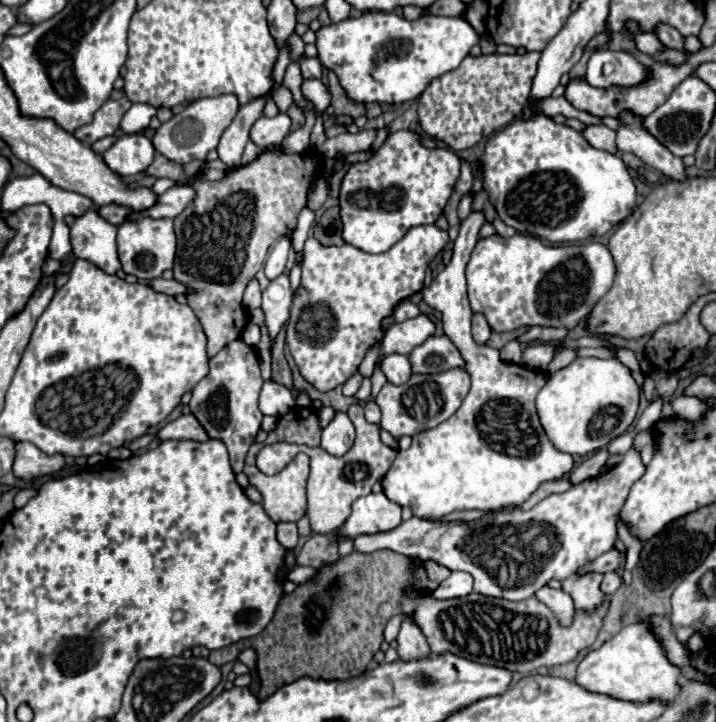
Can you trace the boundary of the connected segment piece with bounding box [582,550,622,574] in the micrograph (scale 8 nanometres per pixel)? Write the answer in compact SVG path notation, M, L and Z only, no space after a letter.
M610 550L610 552L602 554L600 558L596 558L594 562L586 564L586 568L584 568L582 574L588 574L588 572L602 572L602 574L614 572L618 568L620 560L622 560L622 554L618 550Z

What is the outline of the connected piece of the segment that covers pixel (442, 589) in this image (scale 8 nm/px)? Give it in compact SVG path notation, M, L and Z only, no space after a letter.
M452 572L450 578L446 578L440 586L438 592L432 592L434 598L444 600L444 598L462 598L472 592L472 576L468 572Z

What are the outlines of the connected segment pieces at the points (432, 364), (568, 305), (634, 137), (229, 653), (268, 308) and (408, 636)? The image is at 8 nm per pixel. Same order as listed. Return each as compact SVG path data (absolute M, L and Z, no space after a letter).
M430 336L430 340L414 348L410 354L410 364L414 374L438 374L466 366L464 358L448 336Z
M494 234L474 246L466 280L472 312L482 312L494 332L510 332L522 326L574 328L610 290L614 260L600 242L546 246L536 236L502 238Z
M624 110L618 114L618 148L620 152L630 152L638 156L644 164L660 170L668 178L684 180L684 164L682 158L674 156L666 146L662 146L646 128L644 118Z
M378 550L372 554L360 554L352 552L350 556L340 558L334 564L324 566L318 576L298 586L292 594L284 594L272 622L258 634L246 640L240 640L238 644L232 644L222 650L212 650L208 660L216 666L222 666L230 660L234 660L242 650L254 648L258 654L258 676L260 676L260 692L258 700L270 698L276 690L280 690L286 684L296 682L302 676L310 676L314 680L350 680L360 674L364 674L366 666L370 664L372 656L380 650L380 644L384 642L384 626L394 612L406 612L410 614L414 610L414 604L422 598L420 592L408 592L406 586L412 582L412 560L390 552L390 550Z
M280 276L270 282L270 286L262 292L262 312L264 312L264 326L268 330L270 340L274 342L278 332L288 320L290 300L294 292L290 288L288 276Z
M406 616L396 642L398 642L398 648L396 648L398 658L404 662L422 660L422 658L432 656L430 646L426 644L426 638L422 636L422 632L418 632L418 626L410 620L410 616Z

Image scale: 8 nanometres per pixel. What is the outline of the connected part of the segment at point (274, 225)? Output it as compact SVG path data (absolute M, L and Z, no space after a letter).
M280 148L262 152L252 164L230 170L220 182L194 182L198 196L190 208L174 218L178 250L174 280L192 288L188 306L198 316L206 338L208 358L240 338L248 324L242 306L246 284L262 268L268 248L282 236L292 236L298 214L306 206L310 182L316 180L322 162L316 152L286 154Z

